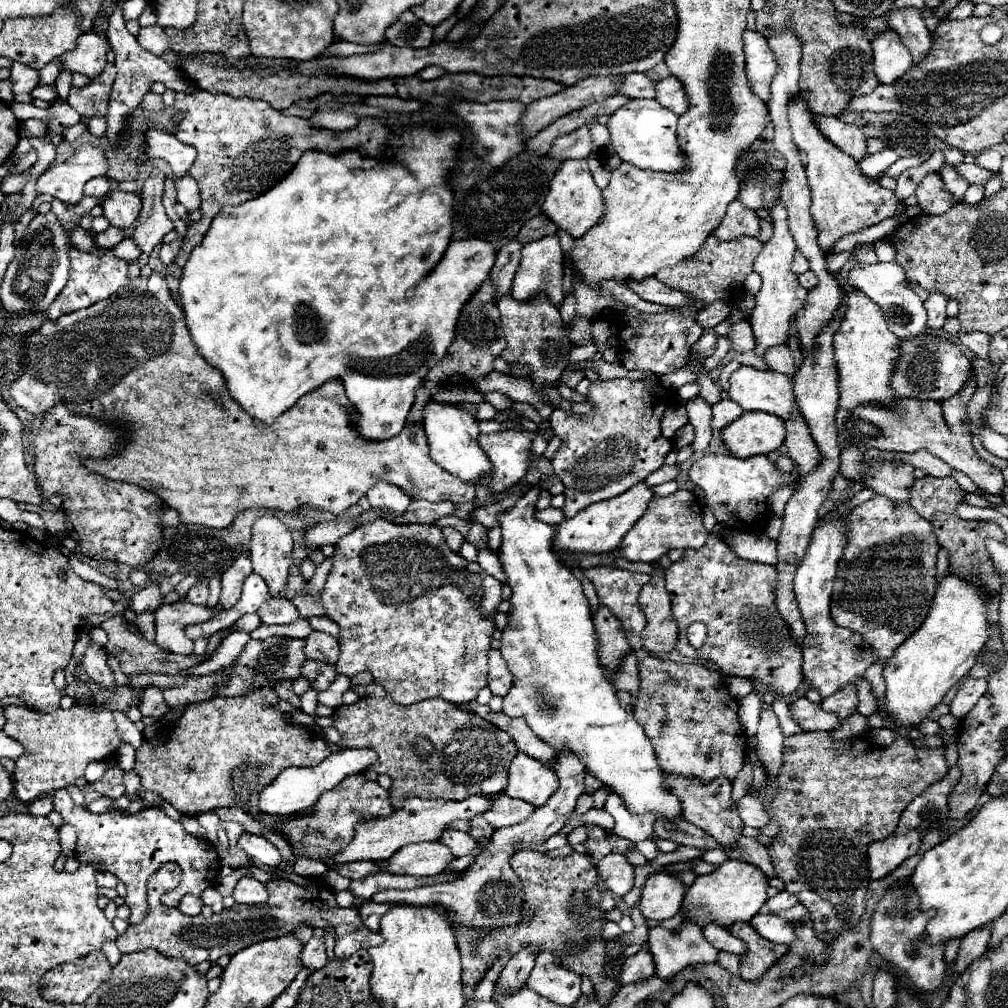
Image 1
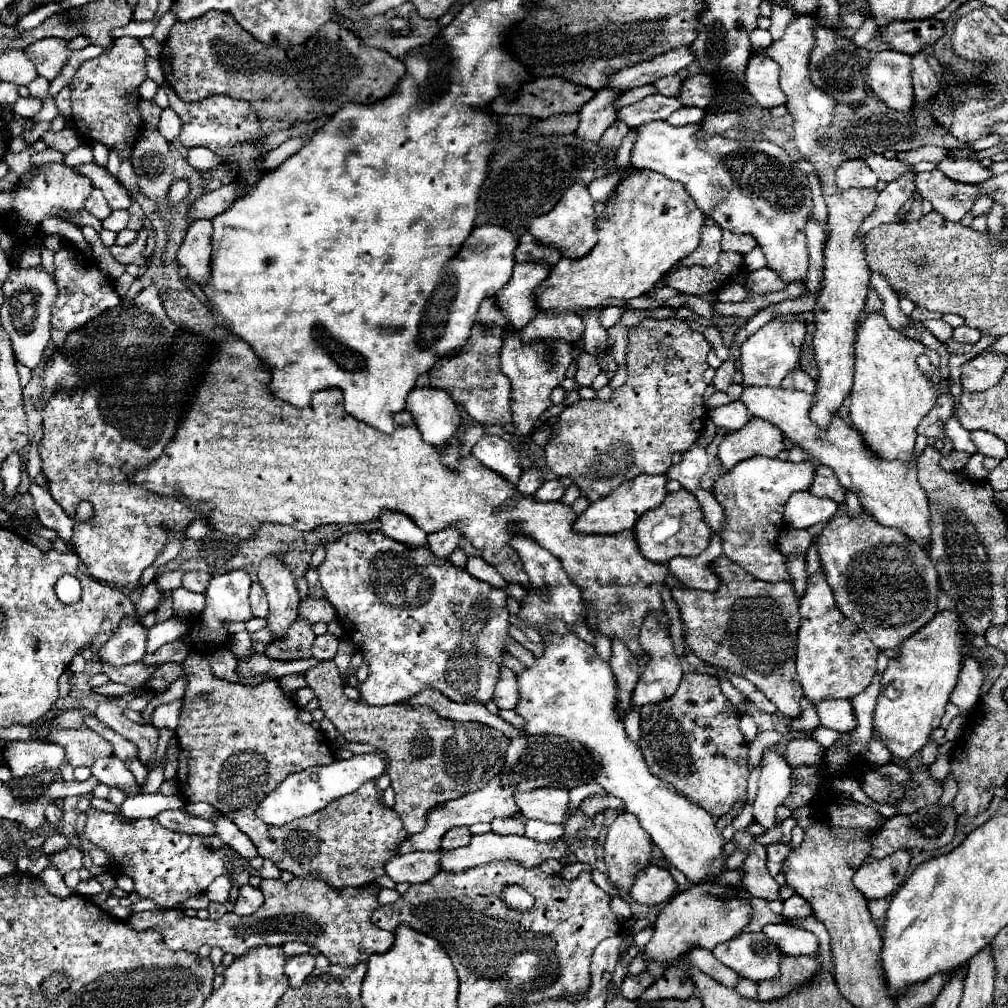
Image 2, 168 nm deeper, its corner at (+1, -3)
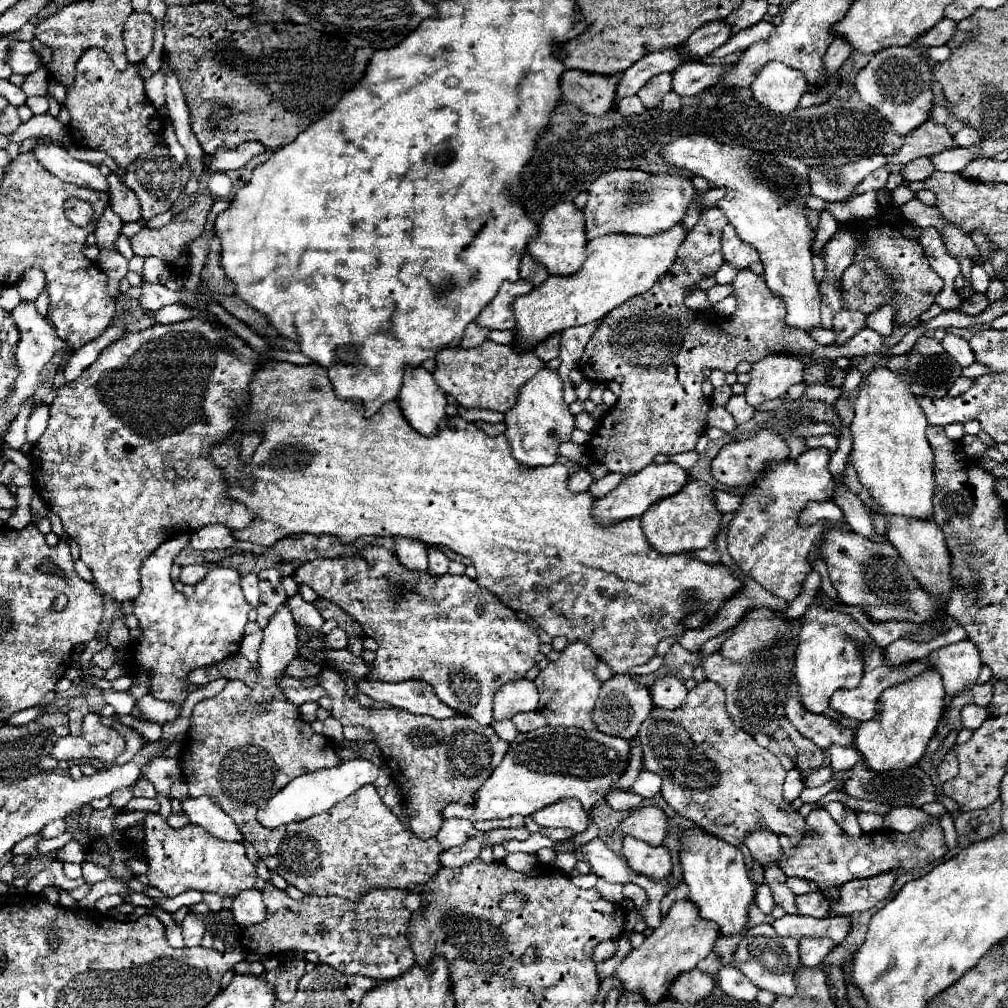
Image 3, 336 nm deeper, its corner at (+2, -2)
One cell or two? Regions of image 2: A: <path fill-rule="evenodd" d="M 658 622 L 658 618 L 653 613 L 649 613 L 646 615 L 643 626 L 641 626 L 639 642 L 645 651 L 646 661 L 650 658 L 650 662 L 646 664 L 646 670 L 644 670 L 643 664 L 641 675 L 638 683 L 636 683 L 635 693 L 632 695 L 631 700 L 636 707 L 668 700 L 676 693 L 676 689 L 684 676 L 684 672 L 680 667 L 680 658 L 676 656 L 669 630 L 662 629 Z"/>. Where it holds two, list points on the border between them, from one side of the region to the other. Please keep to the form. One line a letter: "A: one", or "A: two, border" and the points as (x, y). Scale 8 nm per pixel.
A: one

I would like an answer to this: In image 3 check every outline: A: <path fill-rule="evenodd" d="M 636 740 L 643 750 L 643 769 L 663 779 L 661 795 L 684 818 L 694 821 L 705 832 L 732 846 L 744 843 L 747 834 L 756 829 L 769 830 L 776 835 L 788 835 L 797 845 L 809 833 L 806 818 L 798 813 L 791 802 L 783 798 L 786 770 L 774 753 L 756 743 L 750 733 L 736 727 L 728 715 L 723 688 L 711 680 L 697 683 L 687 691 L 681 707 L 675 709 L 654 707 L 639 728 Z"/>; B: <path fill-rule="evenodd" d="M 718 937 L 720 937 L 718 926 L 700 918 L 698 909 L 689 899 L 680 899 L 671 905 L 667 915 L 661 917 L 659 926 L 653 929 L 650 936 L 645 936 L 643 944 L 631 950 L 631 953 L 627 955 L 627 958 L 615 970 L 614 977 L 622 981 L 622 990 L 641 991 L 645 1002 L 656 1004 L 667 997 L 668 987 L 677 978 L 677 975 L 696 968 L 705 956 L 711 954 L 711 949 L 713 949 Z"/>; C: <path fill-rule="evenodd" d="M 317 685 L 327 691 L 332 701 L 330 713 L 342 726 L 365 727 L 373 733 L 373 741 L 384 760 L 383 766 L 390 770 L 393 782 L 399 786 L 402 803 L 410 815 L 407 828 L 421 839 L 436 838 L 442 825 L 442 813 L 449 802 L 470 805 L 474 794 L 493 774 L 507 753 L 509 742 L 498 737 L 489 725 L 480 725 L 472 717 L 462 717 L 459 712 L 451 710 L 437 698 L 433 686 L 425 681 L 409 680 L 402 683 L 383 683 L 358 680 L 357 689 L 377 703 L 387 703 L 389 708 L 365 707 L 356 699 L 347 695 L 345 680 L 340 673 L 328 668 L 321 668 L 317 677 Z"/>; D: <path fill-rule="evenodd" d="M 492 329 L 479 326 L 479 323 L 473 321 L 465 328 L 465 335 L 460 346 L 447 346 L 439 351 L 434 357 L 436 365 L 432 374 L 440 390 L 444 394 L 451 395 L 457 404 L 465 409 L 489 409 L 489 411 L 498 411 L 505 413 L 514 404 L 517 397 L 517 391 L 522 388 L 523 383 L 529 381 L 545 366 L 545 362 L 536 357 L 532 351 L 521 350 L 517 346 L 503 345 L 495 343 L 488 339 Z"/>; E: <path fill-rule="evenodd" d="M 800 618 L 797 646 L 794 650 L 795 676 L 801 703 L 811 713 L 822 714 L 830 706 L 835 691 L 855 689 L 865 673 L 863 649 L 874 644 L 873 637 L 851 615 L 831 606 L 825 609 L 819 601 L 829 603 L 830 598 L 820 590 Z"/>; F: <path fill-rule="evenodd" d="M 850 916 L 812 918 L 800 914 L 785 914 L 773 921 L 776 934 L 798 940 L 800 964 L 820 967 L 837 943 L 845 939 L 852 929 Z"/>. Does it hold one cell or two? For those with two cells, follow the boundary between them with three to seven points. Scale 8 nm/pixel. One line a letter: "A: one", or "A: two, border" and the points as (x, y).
A: one
B: one
C: two, border (391, 707), (402, 708), (414, 714), (428, 714), (438, 719), (460, 715)
D: two, border (487, 339), (485, 338), (477, 346), (468, 348), (459, 346)
E: one
F: two, border (797, 939), (802, 937), (828, 937), (835, 944)

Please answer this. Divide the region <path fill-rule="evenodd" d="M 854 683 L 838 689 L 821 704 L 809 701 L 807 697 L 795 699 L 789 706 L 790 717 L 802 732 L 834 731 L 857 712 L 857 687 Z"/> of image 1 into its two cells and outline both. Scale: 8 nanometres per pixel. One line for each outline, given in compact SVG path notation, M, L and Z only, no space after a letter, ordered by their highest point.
M854 683L847 684L844 689L838 689L829 697L823 699L820 704L826 713L837 716L839 724L845 723L848 717L857 712L857 687Z
M805 696L795 699L788 711L802 732L834 731L840 726L837 716L826 713L820 704L809 701Z

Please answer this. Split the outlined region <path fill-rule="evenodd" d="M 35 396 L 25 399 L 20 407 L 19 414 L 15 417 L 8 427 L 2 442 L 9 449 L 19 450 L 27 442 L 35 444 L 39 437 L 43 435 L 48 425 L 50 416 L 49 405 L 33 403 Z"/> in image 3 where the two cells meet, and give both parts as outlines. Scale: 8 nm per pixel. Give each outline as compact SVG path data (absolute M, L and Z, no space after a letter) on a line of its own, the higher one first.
M35 396L25 399L20 407L19 414L15 417L8 427L5 436L2 436L2 442L7 445L9 449L19 450L27 443L27 435L25 429L27 429L27 421L33 410L36 409L38 403Z
M40 403L31 413L29 421L27 421L27 429L25 429L28 443L35 444L45 432L49 417L51 417L49 407L49 405Z

